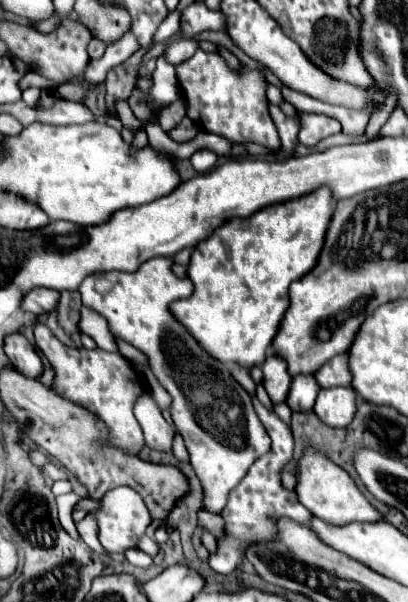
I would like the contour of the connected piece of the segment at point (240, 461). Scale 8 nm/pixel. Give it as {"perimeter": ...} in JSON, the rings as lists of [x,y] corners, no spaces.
{"perimeter":[[[151,258],[133,274],[95,272],[81,282],[79,292],[83,304],[97,310],[115,336],[147,356],[153,374],[171,396],[171,418],[185,440],[189,462],[205,488],[205,510],[221,512],[227,504],[227,494],[241,482],[249,466],[269,452],[269,436],[253,412],[251,396],[233,378],[231,366],[207,354],[171,314],[171,302],[193,294],[193,282],[177,278],[171,266],[173,258]]]}

